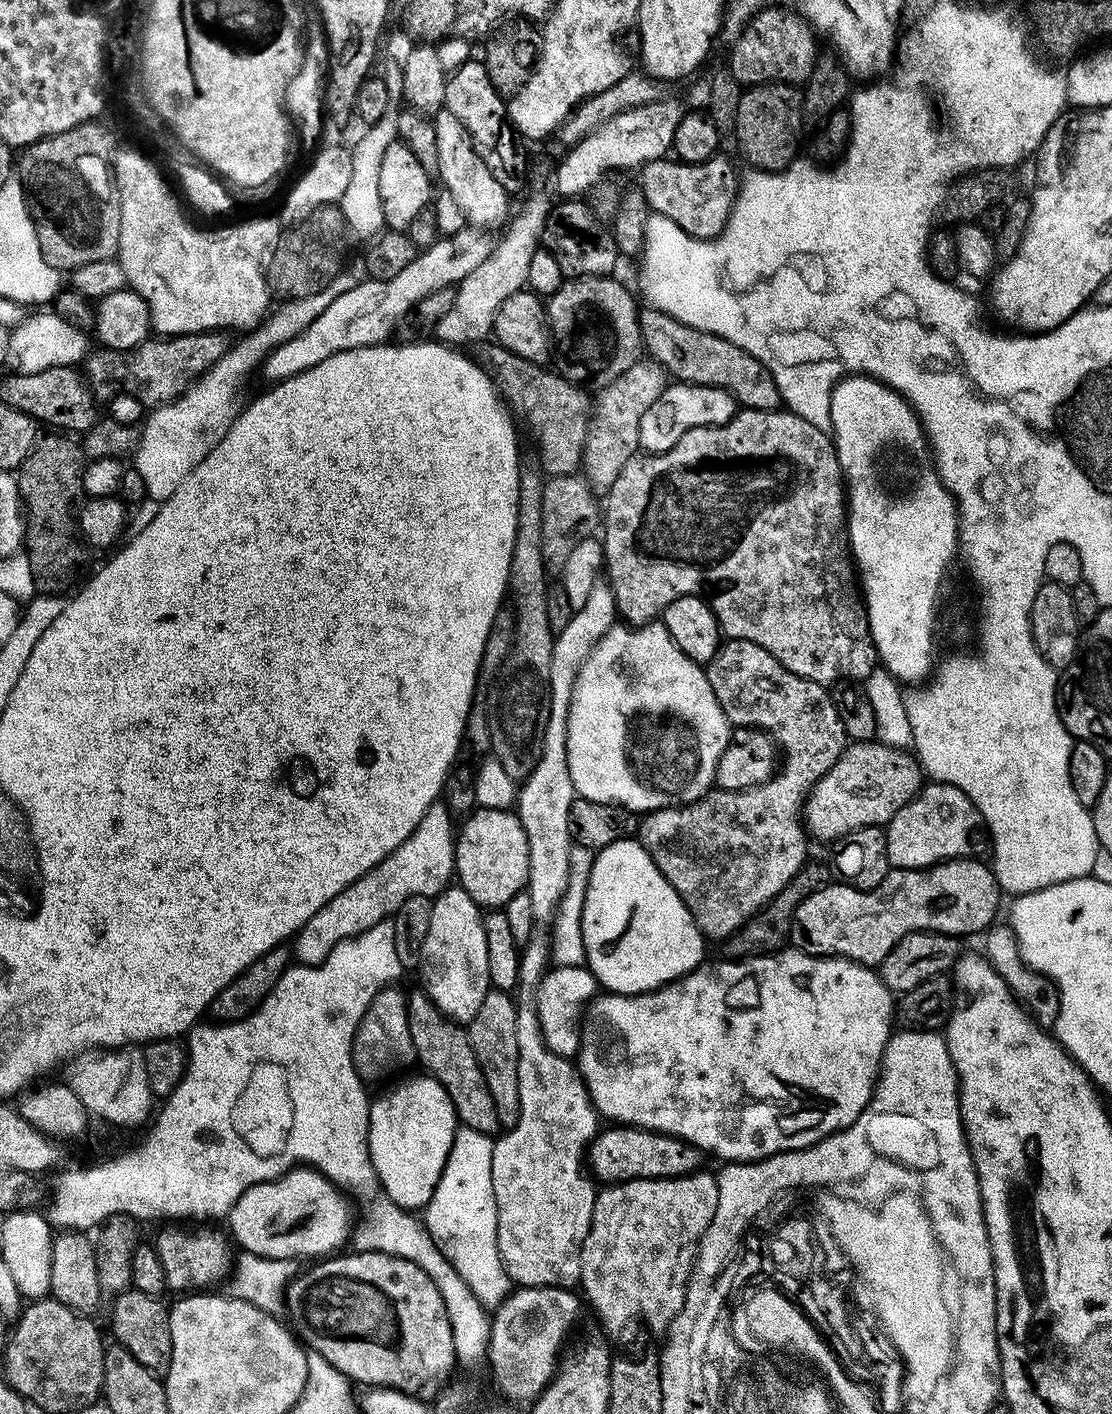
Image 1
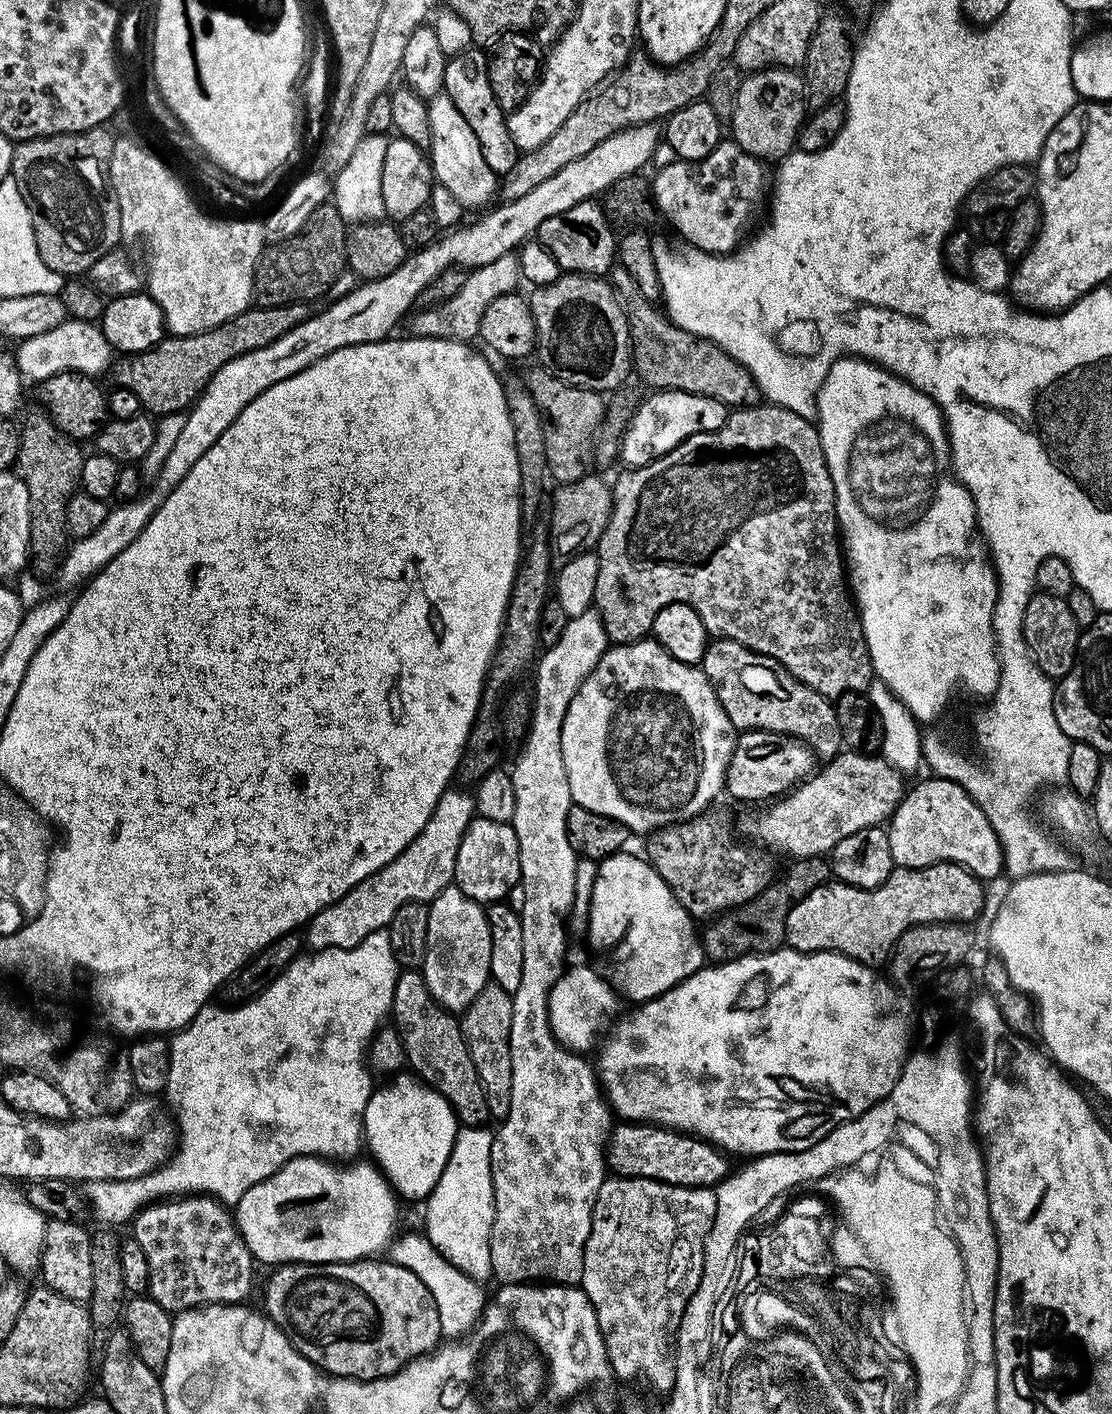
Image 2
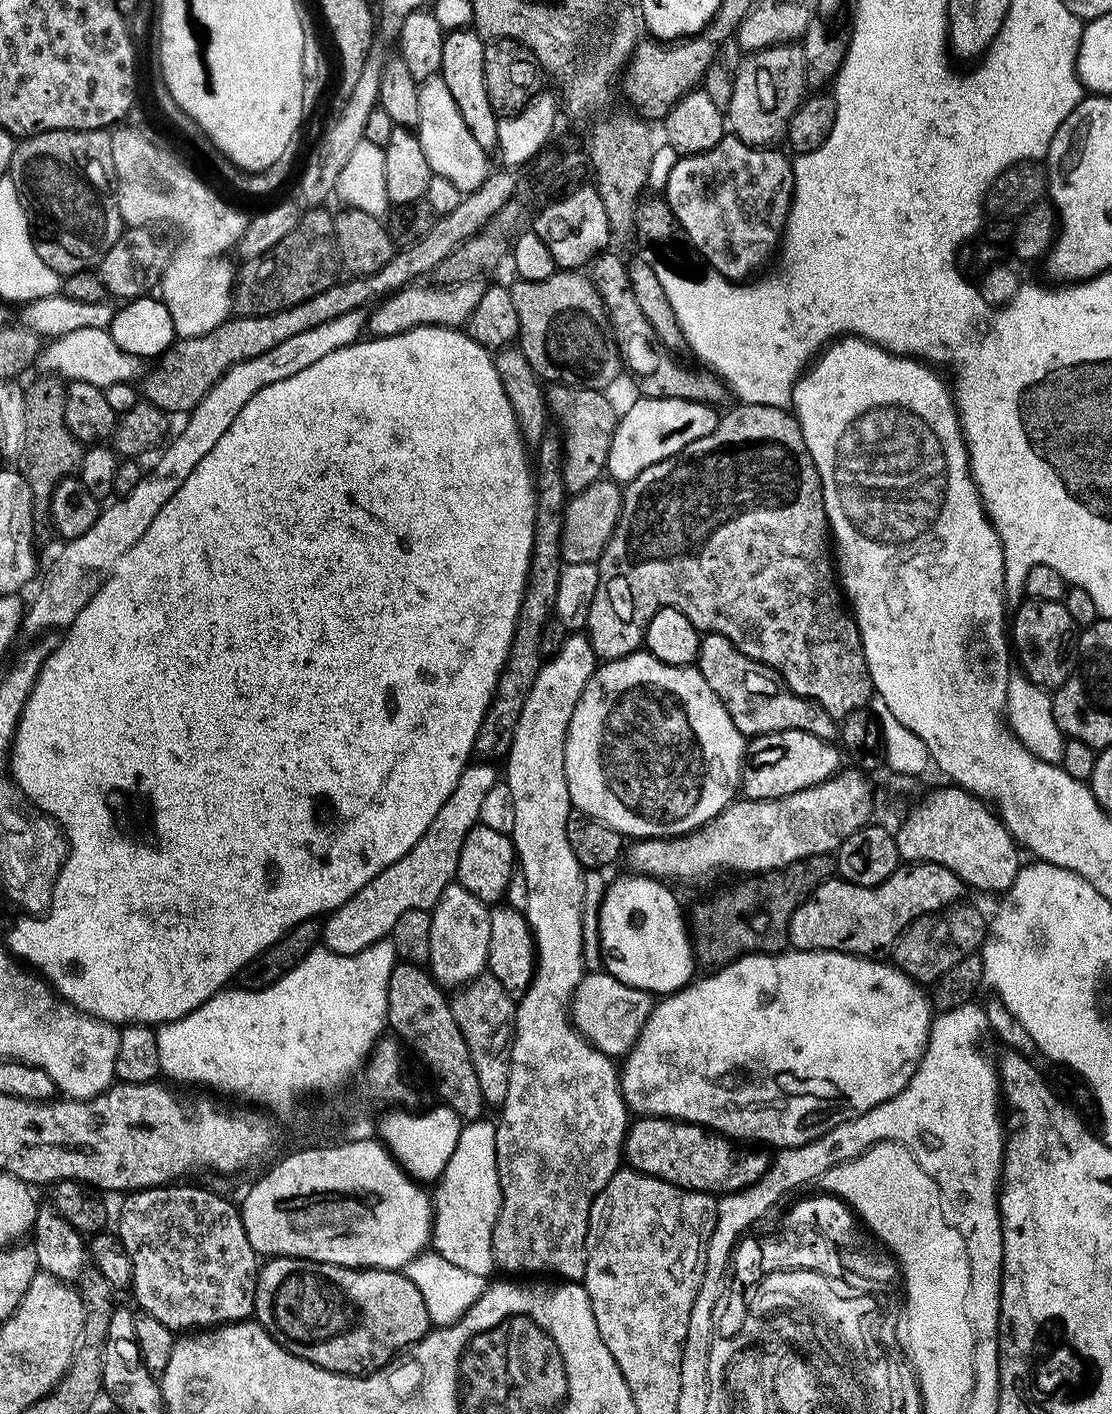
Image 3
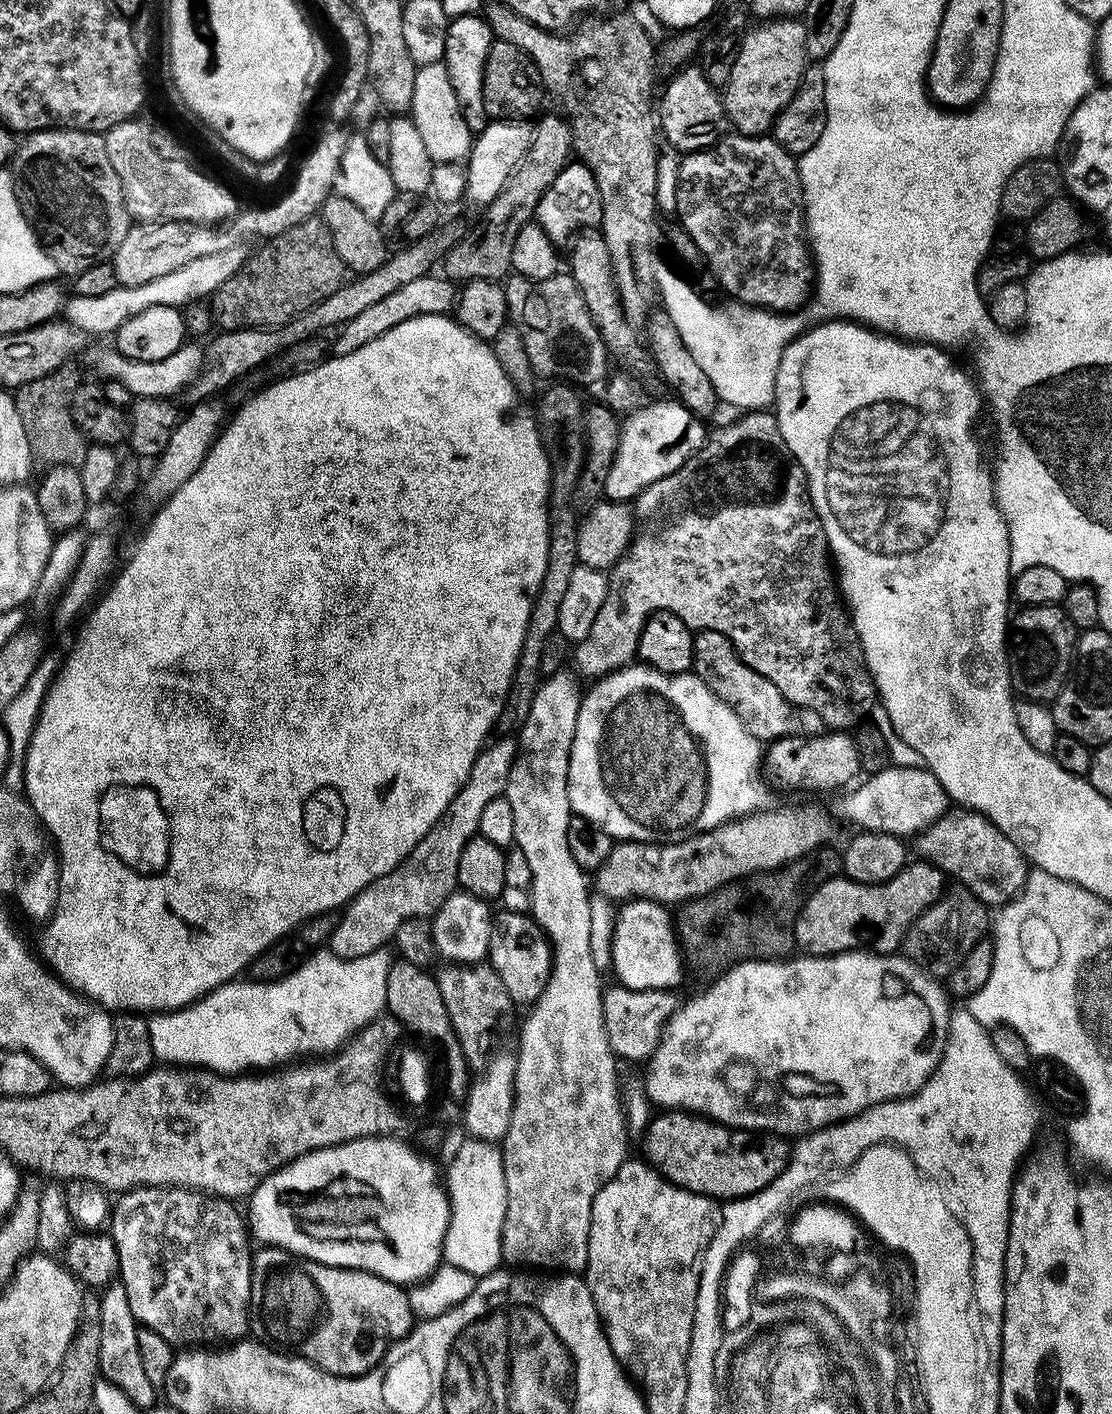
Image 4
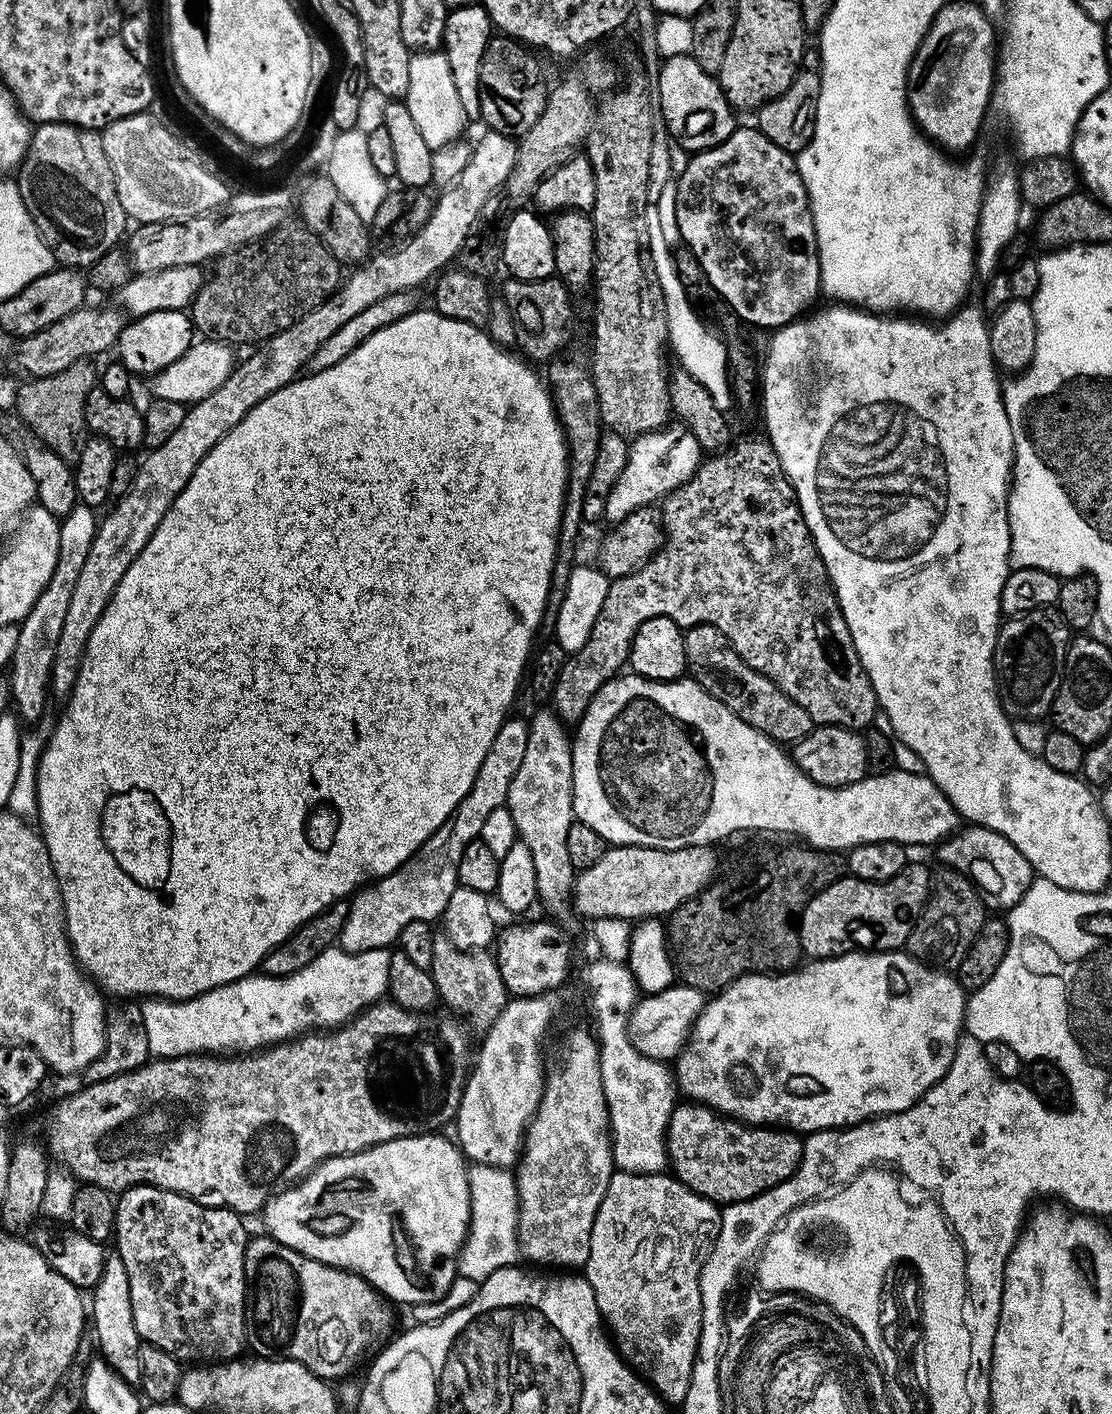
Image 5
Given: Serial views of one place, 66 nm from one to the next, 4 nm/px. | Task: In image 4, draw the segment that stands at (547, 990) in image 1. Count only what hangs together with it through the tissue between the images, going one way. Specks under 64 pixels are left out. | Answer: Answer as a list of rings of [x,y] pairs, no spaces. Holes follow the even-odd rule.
[[[623,986],[608,988],[604,993],[604,1029],[612,1051],[621,1061],[647,1061],[656,1053],[660,1044],[660,1037],[664,1035],[664,1028],[668,1019],[676,1013],[678,999],[676,992],[662,988],[650,990],[634,990]]]

